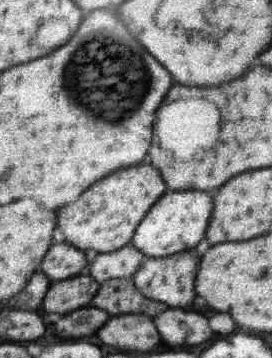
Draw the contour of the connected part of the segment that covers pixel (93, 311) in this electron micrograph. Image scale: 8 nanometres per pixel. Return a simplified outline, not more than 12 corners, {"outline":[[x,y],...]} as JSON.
{"outline":[[90,304],[52,326],[60,338],[95,334],[111,317]]}

